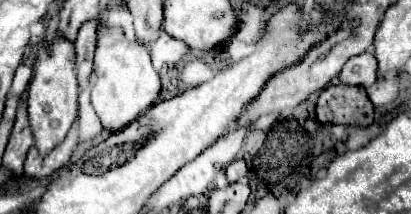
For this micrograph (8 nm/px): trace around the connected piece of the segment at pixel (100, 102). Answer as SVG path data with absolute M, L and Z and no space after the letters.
M104 23L96 29L96 53L94 53L96 83L92 87L92 105L108 131L118 131L142 115L156 103L160 93L160 77L152 67L148 49L140 41L130 41L122 27L108 27Z

